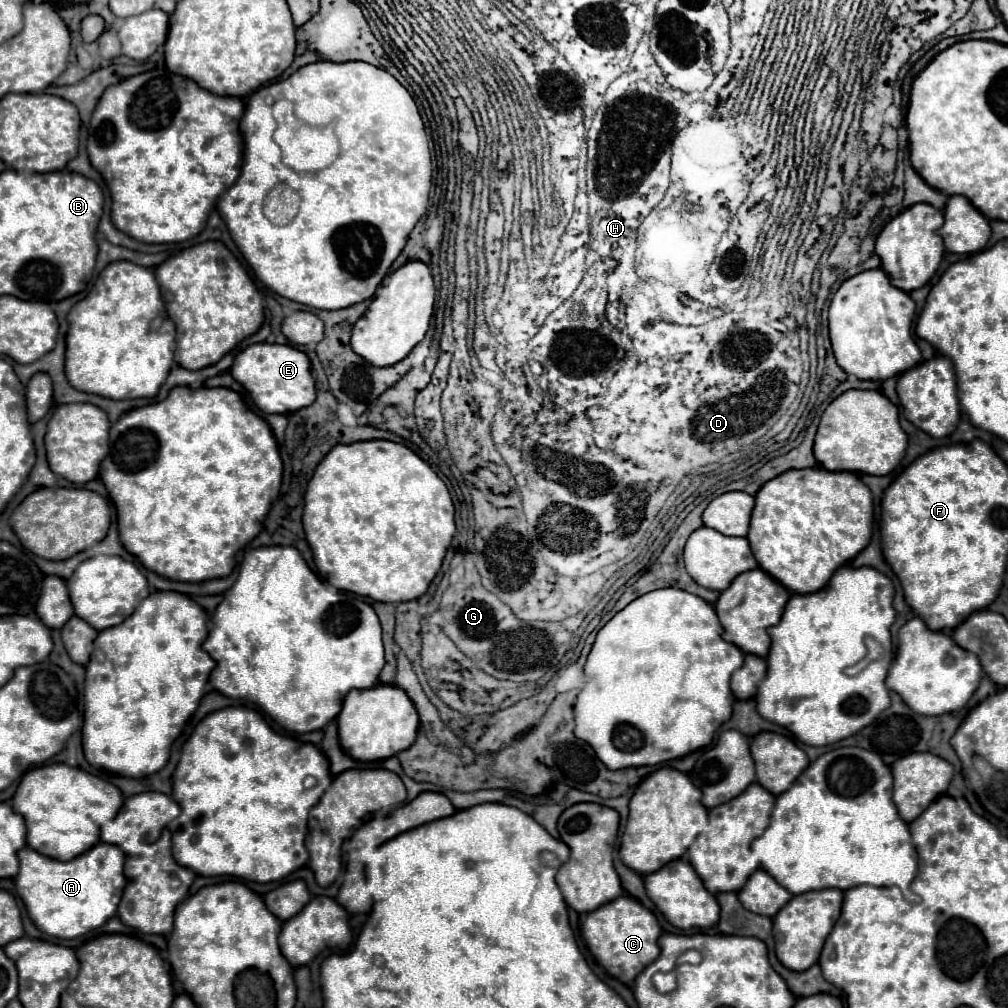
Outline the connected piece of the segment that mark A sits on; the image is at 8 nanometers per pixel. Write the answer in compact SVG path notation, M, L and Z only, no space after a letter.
M97 843L71 861L57 861L31 847L23 847L19 861L21 869L15 885L29 917L43 933L59 939L75 939L105 925L117 913L121 893L129 883L123 873L125 853L109 843Z

